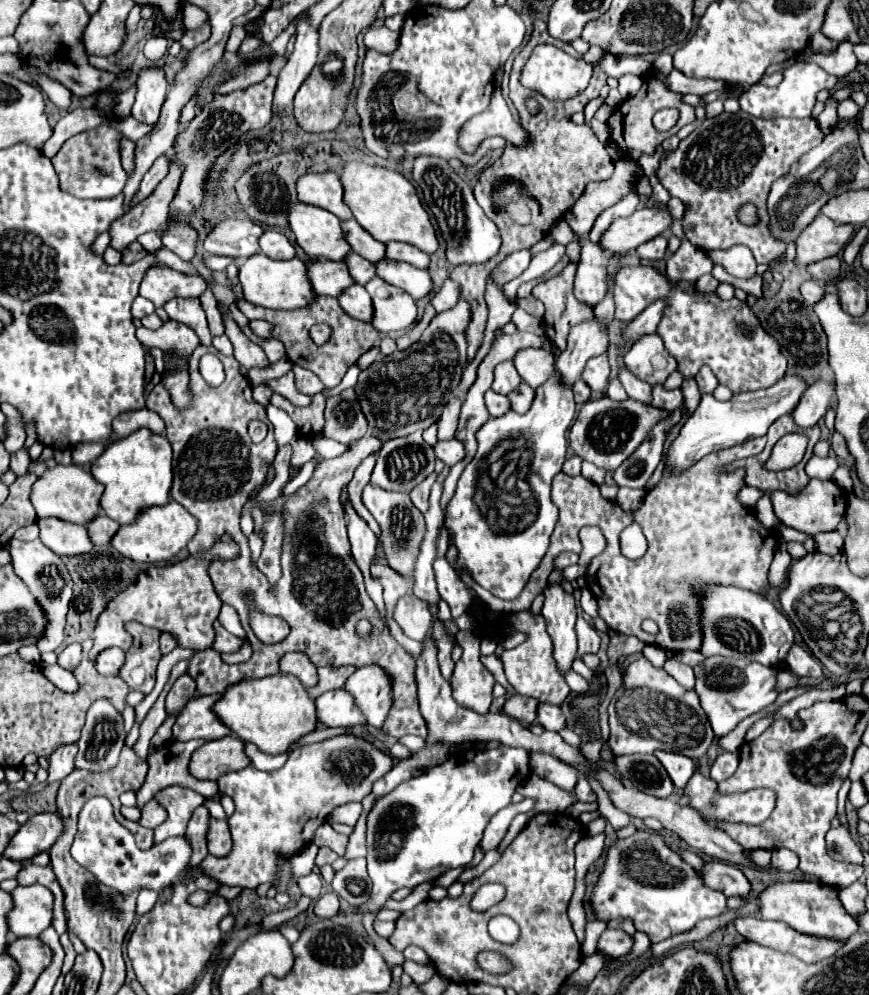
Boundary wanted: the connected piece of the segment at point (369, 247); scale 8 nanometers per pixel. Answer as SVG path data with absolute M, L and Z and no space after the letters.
M350 219L350 221L344 221L342 223L344 227L344 233L346 233L346 239L352 247L352 251L356 251L358 255L362 255L364 259L372 261L372 263L378 263L380 259L386 257L386 251L384 251L384 243L376 241L370 233L366 233L366 229L362 229L358 225L358 221Z

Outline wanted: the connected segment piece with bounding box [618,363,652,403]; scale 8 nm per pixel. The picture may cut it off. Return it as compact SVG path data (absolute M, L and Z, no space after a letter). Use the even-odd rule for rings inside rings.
M624 363L618 369L618 379L624 385L624 389L626 389L630 399L636 399L636 401L642 401L642 403L650 403L652 387L648 383L644 383L642 379L636 379L636 375L632 375L632 371L628 371Z

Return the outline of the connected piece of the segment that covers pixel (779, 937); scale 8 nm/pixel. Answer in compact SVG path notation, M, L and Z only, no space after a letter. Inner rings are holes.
M738 917L734 925L744 939L774 947L784 953L792 953L806 963L816 963L820 959L832 957L846 943L840 939L816 939L814 935L792 931L792 927L788 927L786 923L764 921L758 917Z

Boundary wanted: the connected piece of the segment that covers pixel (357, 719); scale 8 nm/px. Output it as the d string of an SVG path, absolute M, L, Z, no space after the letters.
M344 689L340 691L326 691L316 699L316 713L318 721L322 721L328 727L354 727L354 725L366 725L366 719L362 711L356 707L356 701L352 701L352 695Z

